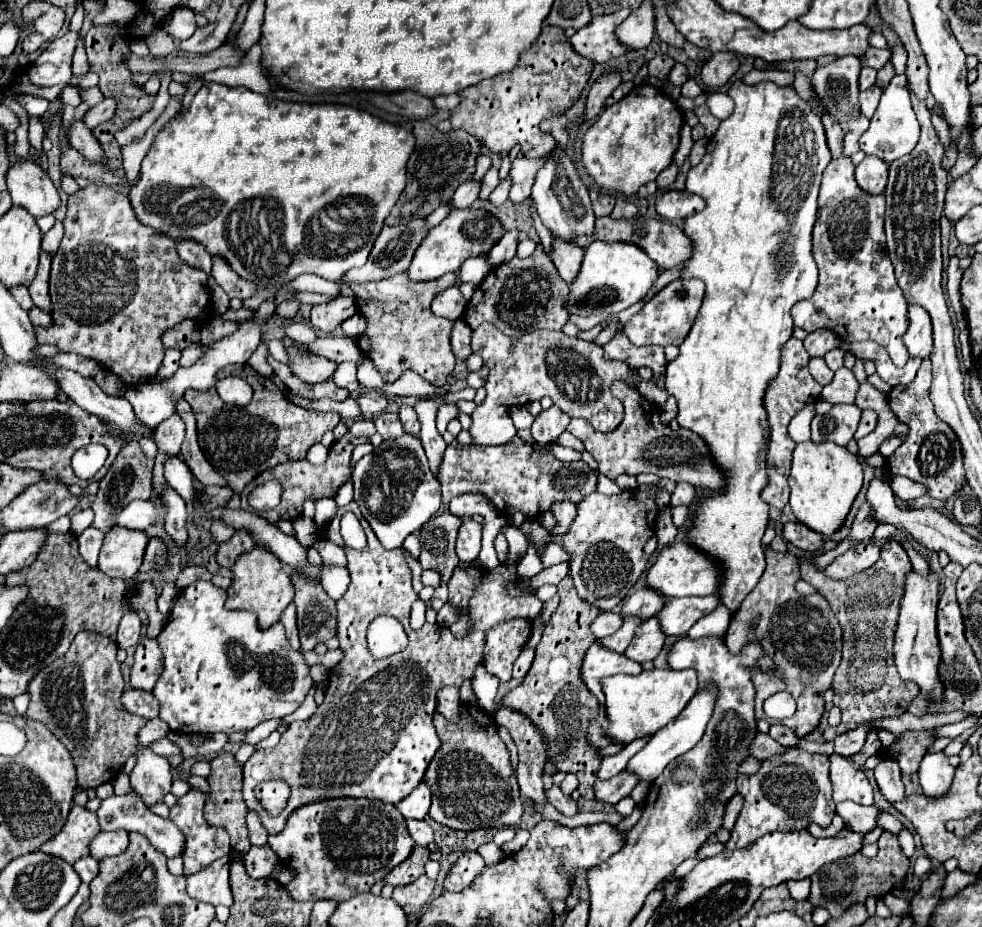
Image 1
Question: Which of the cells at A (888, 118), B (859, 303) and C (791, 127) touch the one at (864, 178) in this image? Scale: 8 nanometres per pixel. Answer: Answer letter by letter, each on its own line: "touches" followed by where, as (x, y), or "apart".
A: touches (878, 157)
B: touches (860, 186)
C: apart

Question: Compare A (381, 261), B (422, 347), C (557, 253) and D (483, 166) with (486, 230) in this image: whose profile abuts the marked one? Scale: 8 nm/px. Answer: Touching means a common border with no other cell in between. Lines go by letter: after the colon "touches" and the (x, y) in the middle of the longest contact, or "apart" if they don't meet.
A: touches (415, 250)
B: touches (426, 281)
C: apart
D: apart

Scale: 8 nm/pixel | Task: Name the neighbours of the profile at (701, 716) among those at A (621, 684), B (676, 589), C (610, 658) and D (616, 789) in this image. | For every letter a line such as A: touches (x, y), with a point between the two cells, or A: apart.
A: touches (675, 718)
B: apart
C: apart
D: touches (632, 773)

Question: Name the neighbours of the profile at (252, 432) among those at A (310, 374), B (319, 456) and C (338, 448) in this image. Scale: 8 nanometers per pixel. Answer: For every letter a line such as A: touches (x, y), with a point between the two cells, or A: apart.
A: apart
B: touches (310, 447)
C: touches (292, 461)

